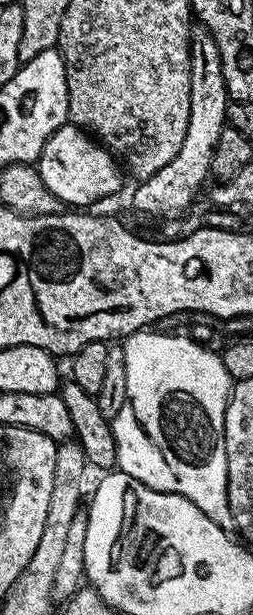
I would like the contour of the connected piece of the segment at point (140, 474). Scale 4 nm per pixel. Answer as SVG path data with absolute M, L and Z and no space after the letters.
M140 330L122 341L125 354L125 386L127 407L111 421L117 442L118 471L137 478L158 492L172 492L189 498L197 510L209 514L213 522L231 524L227 497L227 455L223 433L223 411L231 396L233 381L225 370L222 355L202 348L195 340L183 336L166 336L159 330Z

